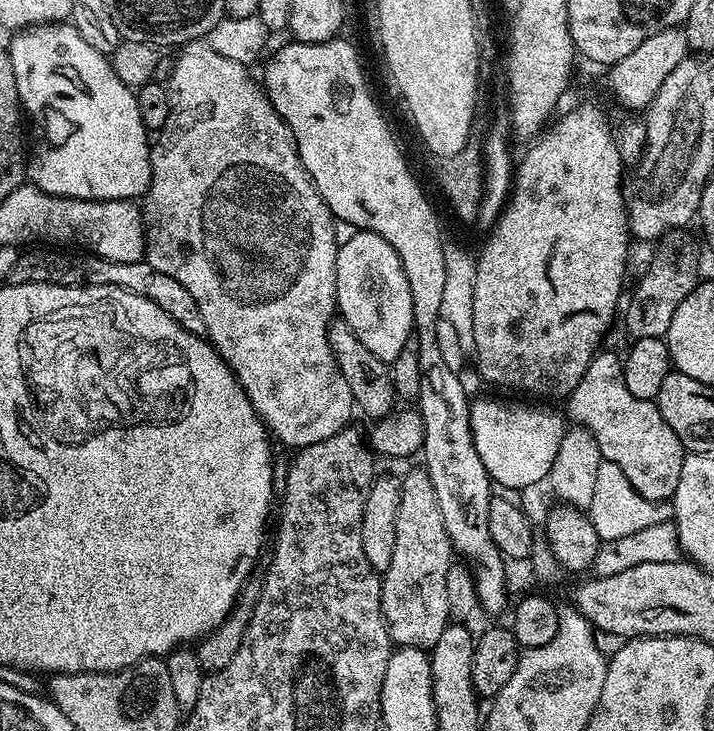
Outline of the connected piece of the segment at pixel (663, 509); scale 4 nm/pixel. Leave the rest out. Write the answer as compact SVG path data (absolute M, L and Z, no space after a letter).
M601 459L598 466L598 478L594 482L594 498L586 515L592 521L597 537L607 542L636 534L647 527L672 520L672 505L658 500L642 498L639 487L629 476L624 465L615 460Z

